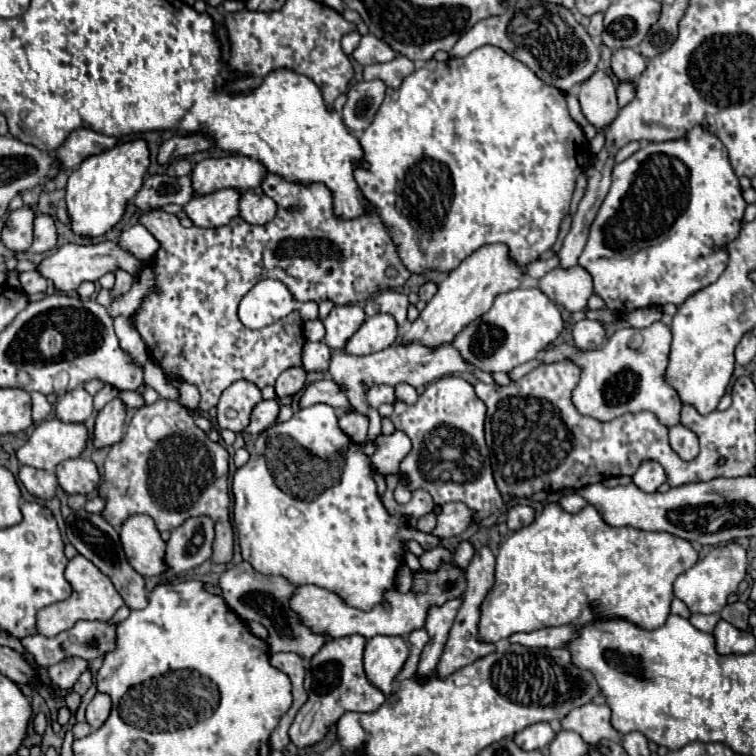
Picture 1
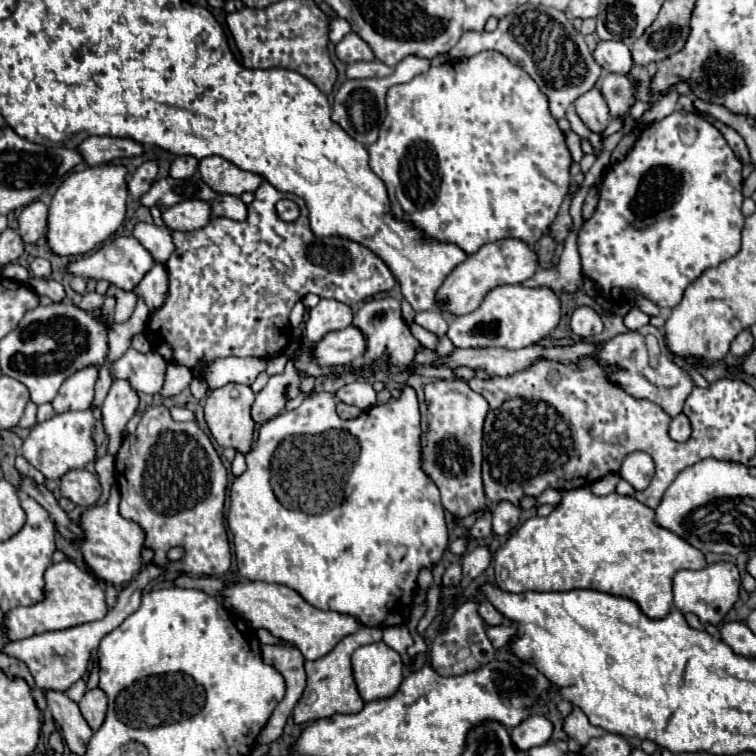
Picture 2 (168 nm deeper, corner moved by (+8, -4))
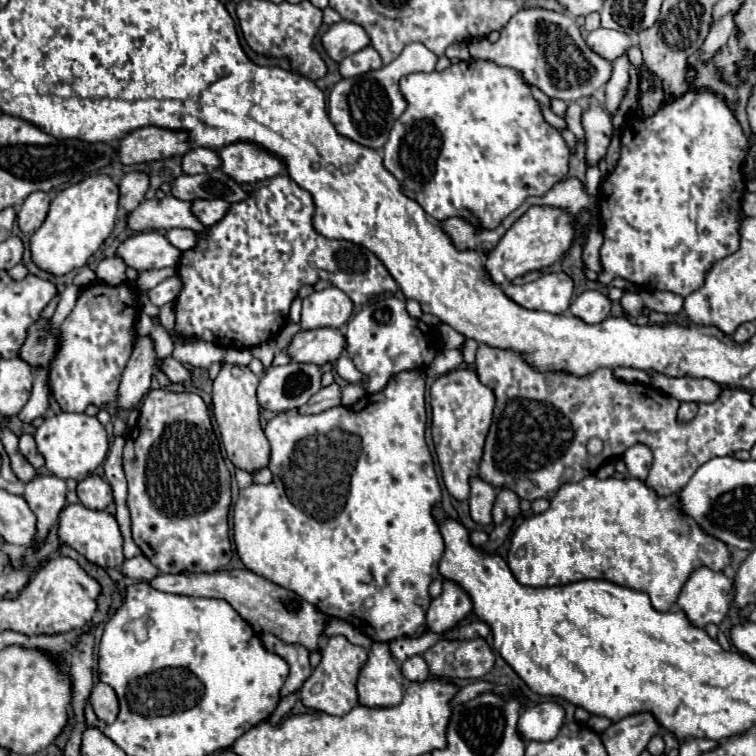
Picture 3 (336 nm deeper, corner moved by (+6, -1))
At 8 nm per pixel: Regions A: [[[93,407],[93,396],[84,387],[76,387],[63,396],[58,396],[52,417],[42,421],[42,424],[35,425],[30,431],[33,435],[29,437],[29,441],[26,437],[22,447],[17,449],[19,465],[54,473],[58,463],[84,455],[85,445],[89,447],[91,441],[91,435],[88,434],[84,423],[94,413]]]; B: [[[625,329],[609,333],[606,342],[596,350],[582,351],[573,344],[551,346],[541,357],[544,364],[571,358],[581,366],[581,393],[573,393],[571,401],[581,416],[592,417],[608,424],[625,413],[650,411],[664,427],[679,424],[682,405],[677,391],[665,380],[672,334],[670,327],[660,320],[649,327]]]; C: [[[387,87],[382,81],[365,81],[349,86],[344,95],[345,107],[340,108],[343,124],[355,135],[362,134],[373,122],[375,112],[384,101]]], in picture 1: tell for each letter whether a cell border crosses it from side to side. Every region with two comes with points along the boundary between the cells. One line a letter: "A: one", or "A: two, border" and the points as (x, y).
A: two, border (52, 416), (64, 422), (83, 424)
B: one
C: one

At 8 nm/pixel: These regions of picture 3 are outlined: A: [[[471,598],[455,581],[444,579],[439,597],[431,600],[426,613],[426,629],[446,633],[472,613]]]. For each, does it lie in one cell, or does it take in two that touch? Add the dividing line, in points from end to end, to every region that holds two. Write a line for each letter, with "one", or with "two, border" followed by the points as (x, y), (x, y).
A: one

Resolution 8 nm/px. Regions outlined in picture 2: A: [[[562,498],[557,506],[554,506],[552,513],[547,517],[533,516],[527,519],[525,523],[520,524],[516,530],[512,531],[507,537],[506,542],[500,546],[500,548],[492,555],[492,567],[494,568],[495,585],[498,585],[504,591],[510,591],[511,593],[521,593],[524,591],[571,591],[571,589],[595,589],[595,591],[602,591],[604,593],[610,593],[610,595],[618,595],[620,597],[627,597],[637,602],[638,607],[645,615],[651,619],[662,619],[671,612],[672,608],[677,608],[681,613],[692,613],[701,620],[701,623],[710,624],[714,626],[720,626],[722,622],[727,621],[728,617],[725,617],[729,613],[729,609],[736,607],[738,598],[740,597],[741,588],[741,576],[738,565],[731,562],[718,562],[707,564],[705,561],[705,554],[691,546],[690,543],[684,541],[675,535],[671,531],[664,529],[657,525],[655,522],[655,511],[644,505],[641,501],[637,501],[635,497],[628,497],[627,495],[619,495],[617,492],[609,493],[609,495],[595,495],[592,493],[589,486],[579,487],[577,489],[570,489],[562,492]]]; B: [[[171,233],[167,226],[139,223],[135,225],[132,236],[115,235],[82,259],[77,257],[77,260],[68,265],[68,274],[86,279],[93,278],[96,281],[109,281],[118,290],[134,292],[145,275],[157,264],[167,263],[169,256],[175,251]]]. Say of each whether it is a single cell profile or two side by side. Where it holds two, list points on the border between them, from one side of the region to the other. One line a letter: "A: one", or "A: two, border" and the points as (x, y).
A: two, border (708, 564), (700, 569), (680, 569), (673, 576), (673, 606)
B: two, border (131, 236), (145, 249), (158, 263)

